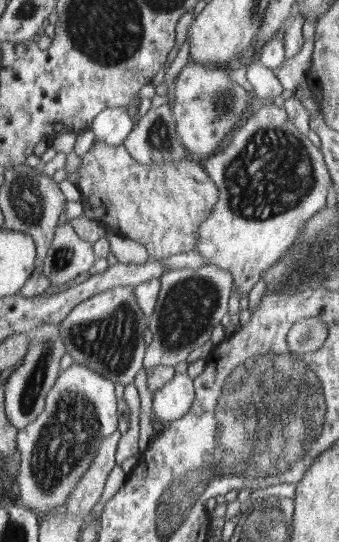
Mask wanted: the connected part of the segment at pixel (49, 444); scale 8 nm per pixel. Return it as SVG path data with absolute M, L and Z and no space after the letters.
M72 363L58 375L47 394L45 408L36 421L17 432L21 466L17 475L20 505L34 510L40 518L66 505L70 493L96 457L106 437L117 431L118 413L115 385L94 373L90 367Z

